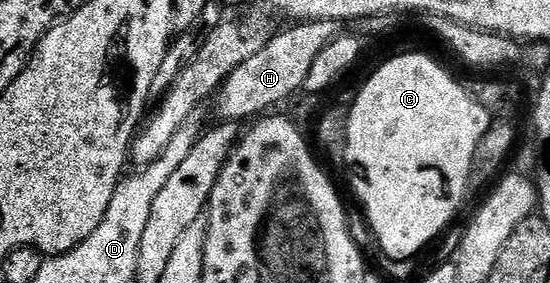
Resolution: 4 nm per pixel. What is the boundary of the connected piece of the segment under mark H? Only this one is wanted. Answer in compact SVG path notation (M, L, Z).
M333 19L299 21L287 26L291 27L277 32L275 36L272 34L267 40L265 49L253 53L249 61L237 65L237 69L229 73L229 77L219 88L217 98L214 100L215 107L219 110L220 120L254 120L278 108L275 106L285 102L294 91L302 92L306 88L309 69L317 53L321 53L321 49L325 49L325 45L329 45L329 41L333 41L341 31L340 24Z

